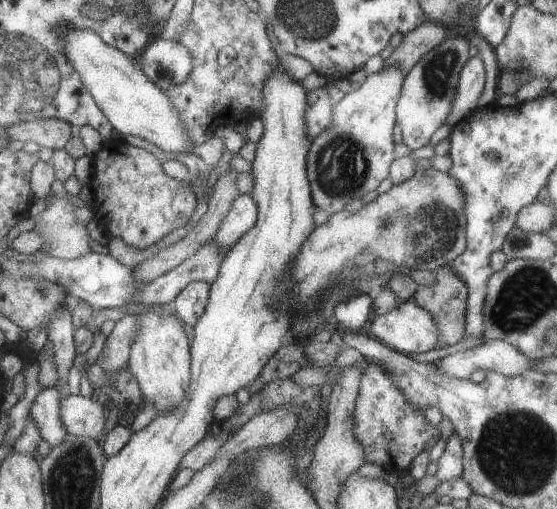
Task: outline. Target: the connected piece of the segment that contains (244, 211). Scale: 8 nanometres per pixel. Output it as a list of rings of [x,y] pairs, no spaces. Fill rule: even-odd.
[[[239,194],[223,221],[217,227],[217,233],[213,235],[212,242],[217,247],[227,249],[225,253],[239,241],[239,238],[253,227],[257,219],[257,207],[250,194]]]

